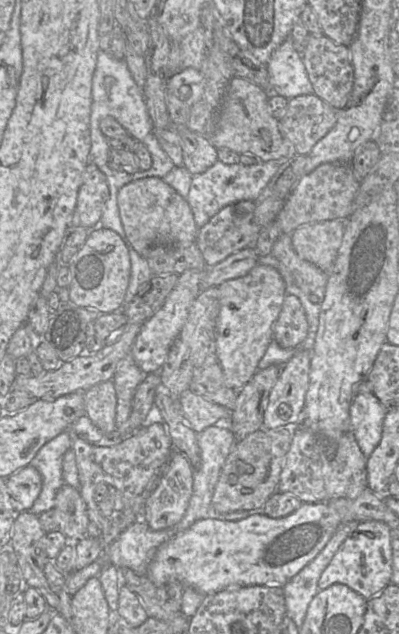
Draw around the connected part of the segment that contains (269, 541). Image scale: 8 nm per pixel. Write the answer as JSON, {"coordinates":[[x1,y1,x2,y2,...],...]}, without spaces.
{"coordinates":[[326,502,302,503,297,510,282,518,271,518,265,514,256,513,238,521,200,519,156,550,145,575,156,585,165,586,169,582,178,581,203,595,241,586,283,587,317,556,339,525,337,512]]}

